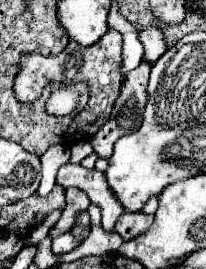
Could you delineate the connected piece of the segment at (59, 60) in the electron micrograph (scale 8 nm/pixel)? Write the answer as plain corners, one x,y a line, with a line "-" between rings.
108,29
106,35
90,45
90,47
82,47
76,41
70,41
68,47
64,49
64,53
56,55
56,57
42,57
42,55
28,55
22,61
22,69
16,75
16,97
20,101
36,101
42,95
42,89
50,83
50,81
60,81
60,83
78,83
84,81
90,87
90,101
88,107
78,113
78,117
74,119
70,133
80,131
84,137
92,137
102,125
104,121
108,121
112,105
120,93
120,83
122,83
122,73
120,73
120,65
122,65
122,35
114,29

